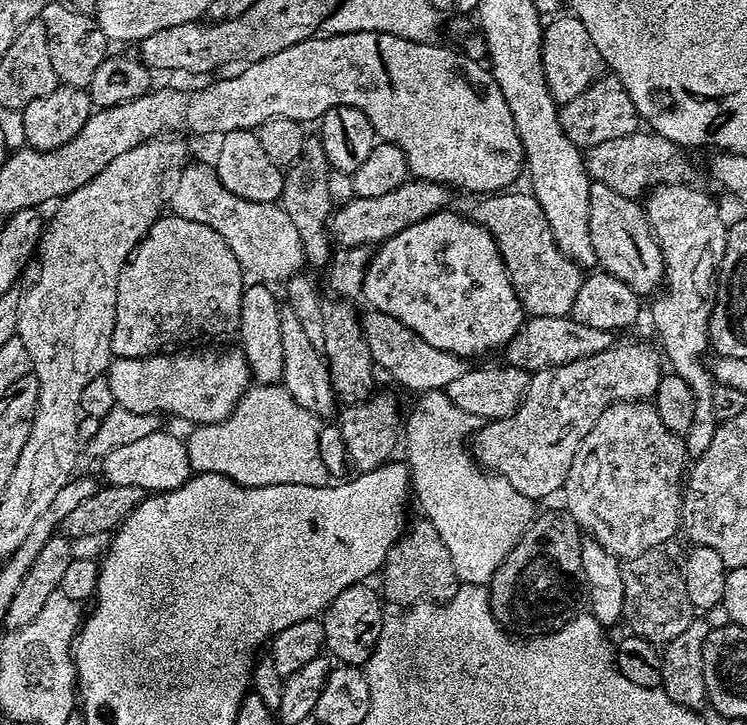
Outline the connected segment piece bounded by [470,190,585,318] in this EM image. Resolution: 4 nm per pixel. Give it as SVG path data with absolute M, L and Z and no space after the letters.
M505 190L481 195L477 199L480 201L470 211L470 218L494 238L525 313L529 317L568 316L585 273L579 264L566 258L566 254L558 250L554 234L550 234L550 222L546 222L546 214L542 214L542 206L538 206L531 191L516 191Z

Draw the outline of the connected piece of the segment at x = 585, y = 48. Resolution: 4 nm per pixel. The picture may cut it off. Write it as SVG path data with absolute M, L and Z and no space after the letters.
M556 14L549 20L552 21L543 25L544 37L540 43L540 57L550 94L556 99L557 105L563 106L585 92L605 71L606 65L602 54L598 54L598 46L594 46L586 26L582 26L577 16Z

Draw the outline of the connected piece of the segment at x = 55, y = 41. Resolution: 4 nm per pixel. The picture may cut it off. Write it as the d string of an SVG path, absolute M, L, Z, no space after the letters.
M50 2L40 11L38 18L46 26L46 38L50 46L50 66L54 66L57 81L69 88L87 89L90 78L94 78L98 66L102 66L105 56L110 52L110 42L106 34L102 34L98 22L89 13L67 8L62 2Z

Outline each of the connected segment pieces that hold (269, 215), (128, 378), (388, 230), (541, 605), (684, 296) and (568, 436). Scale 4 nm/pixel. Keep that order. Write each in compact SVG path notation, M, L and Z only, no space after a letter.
M191 164L179 171L178 188L168 196L168 206L173 215L210 226L234 251L245 273L259 281L268 284L286 282L303 269L301 266L306 261L302 240L283 205L239 198L222 185L213 165Z
M188 346L185 352L176 352L180 350L172 350L167 354L153 354L151 356L139 356L138 358L126 358L125 356L115 357L108 365L106 373L108 381L110 382L110 391L114 393L117 405L126 410L134 410L134 414L165 414L169 412L172 416L177 416L180 420L189 420L189 425L195 426L197 424L216 424L219 420L224 420L236 408L236 403L244 396L245 392L250 387L250 373L248 370L248 363L244 358L243 352L239 347L232 346L232 348L192 348L196 346Z
M409 178L402 186L390 190L390 194L381 194L379 198L362 198L353 195L350 202L339 205L333 211L330 221L330 235L340 248L353 248L359 244L365 246L383 245L396 238L399 232L407 233L418 222L436 212L443 212L449 207L453 193L449 185L433 180Z
M565 510L559 512L544 512L533 519L525 528L522 538L506 554L502 566L492 576L492 583L487 585L488 601L492 607L492 617L503 628L514 630L521 638L544 636L548 632L556 632L566 622L578 615L582 604L582 529L576 524L571 514Z
M659 184L647 193L642 204L648 215L648 225L664 255L664 283L652 304L652 324L656 327L659 347L667 363L668 360L672 363L671 371L694 390L694 422L690 422L690 430L682 434L687 455L692 458L707 450L716 433L717 420L711 409L714 381L711 371L700 365L700 359L710 348L708 319L712 313L714 281L718 258L724 252L728 237L726 220L720 217L719 206L696 187L692 184Z
M640 340L613 342L598 354L531 373L518 410L476 429L470 441L476 463L506 478L518 494L526 494L533 502L555 492L557 495L567 482L574 454L602 412L616 401L651 401L655 397L662 375L662 356L653 348Z

